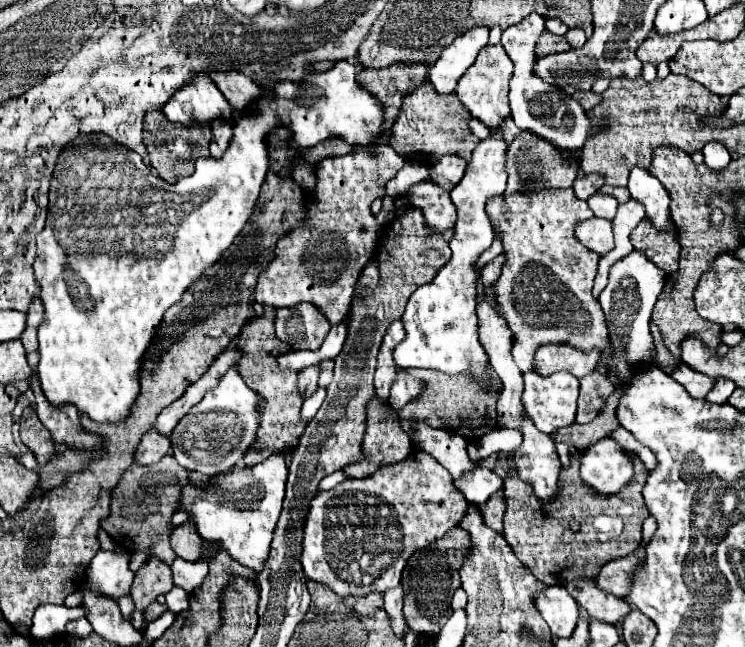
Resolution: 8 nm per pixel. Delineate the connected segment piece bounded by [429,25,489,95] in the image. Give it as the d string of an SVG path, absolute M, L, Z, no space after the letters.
M473 25L467 33L459 35L447 49L441 51L441 57L431 66L429 82L438 93L451 93L467 71L473 65L479 51L487 45L489 31L485 25Z

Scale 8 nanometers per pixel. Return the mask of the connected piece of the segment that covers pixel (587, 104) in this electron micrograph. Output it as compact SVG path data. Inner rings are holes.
M587 91L587 93L575 93L573 95L575 99L579 99L579 103L583 103L583 107L589 111L589 109L593 109L597 103L601 103L601 95L597 95L597 93L593 93L593 91Z

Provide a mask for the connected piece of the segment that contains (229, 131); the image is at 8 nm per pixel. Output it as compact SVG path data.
M217 119L211 123L211 131L213 131L213 139L211 139L211 155L219 157L223 155L223 151L229 145L229 139L233 135L233 121L225 121L225 119Z

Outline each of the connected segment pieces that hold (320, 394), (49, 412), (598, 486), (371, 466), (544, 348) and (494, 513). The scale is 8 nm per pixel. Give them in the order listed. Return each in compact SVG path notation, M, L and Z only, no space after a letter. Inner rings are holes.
M317 387L317 391L315 391L309 399L305 399L303 409L301 409L303 419L311 419L311 417L319 411L319 407L321 407L321 403L323 403L325 395L327 395L327 389L325 389L325 387Z
M33 371L33 377L29 379L29 389L33 391L39 419L45 423L45 427L51 431L51 437L59 445L65 443L69 449L95 449L97 445L103 443L101 435L83 431L83 427L79 423L79 411L75 405L65 403L65 405L57 407L47 401L47 397L43 395L43 391L39 387L35 371Z
M606 437L581 456L581 477L599 493L615 493L633 477L633 465L623 449Z
M377 395L367 403L367 431L365 431L365 437L363 437L363 445L361 447L363 447L363 459L359 459L357 463L351 463L349 467L343 469L343 473L349 479L365 479L365 477L373 475L381 465L399 463L407 455L411 455L411 439L401 429L397 411L391 409L389 403L383 401L383 399L379 399Z
M565 343L541 345L535 353L533 371L537 371L543 377L557 373L557 371L569 371L571 375L581 379L581 377L593 373L595 363L599 361L599 355L601 353L597 349L585 353L585 351L579 351Z
M495 493L487 503L483 503L481 507L481 515L485 519L485 523L495 529L495 531L503 531L503 493Z

